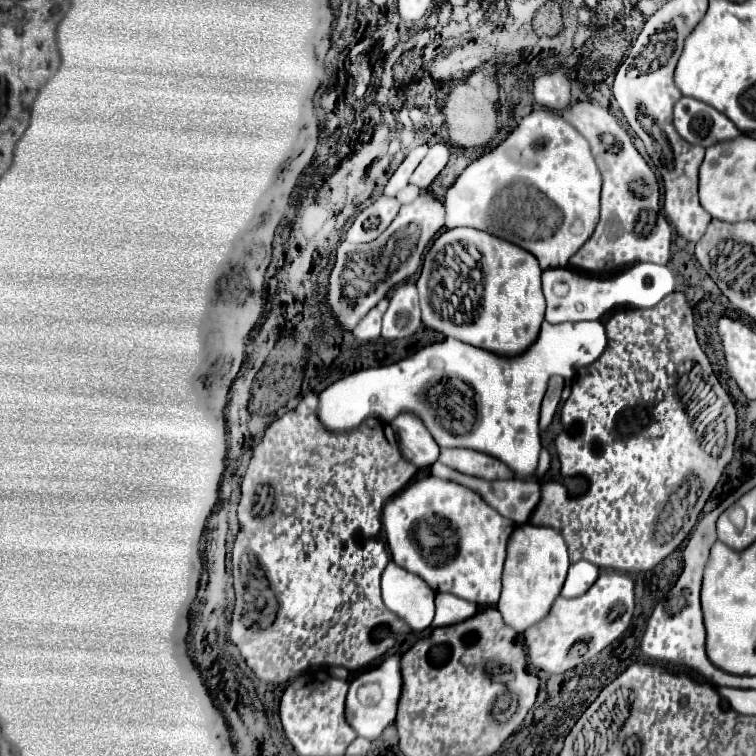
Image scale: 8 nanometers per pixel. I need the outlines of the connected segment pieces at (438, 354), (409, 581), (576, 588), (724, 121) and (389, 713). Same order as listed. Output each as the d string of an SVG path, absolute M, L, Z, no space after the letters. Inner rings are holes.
M545 320L537 340L517 356L497 356L485 348L477 348L461 340L445 338L441 342L423 346L415 354L395 364L365 368L333 382L319 394L317 420L327 432L341 434L341 432L359 428L361 422L365 422L367 418L383 418L383 422L393 422L393 418L397 418L399 414L409 412L421 418L421 422L427 426L427 430L431 432L439 448L471 448L471 450L491 454L509 466L509 470L513 472L513 478L523 482L539 482L539 476L537 476L537 460L541 450L539 408L547 392L549 378L575 376L575 372L581 366L595 362L605 350L605 346L607 346L607 336L601 322L549 324ZM471 410L475 414L473 422L461 428L459 422L463 414Z
M389 562L381 576L385 606L395 612L412 631L421 632L431 626L435 616L433 590L405 568Z
M575 562L575 564L571 564L569 572L567 572L565 586L561 590L561 596L573 598L573 596L585 594L593 586L597 576L599 576L599 568L595 564L589 564L589 562Z
M683 96L675 104L675 130L689 142L703 148L709 148L717 142L735 140L743 132L721 112L711 108L705 102Z
M401 654L385 658L379 666L359 674L347 694L345 702L345 718L349 726L357 732L357 736L367 738L367 740L377 740L383 730L395 722L395 712L397 712L397 700L401 694L401 674L399 674L399 660Z

